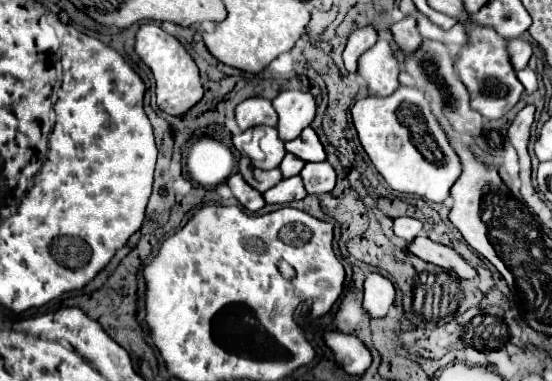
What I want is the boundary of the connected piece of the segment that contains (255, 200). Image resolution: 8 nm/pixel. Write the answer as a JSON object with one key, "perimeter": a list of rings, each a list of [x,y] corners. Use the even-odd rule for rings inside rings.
{"perimeter":[[[232,174],[226,184],[230,186],[232,194],[238,198],[238,202],[248,210],[248,212],[258,212],[266,202],[262,198],[262,194],[258,190],[254,190],[252,186],[248,186],[248,182],[244,182],[242,174]]]}

